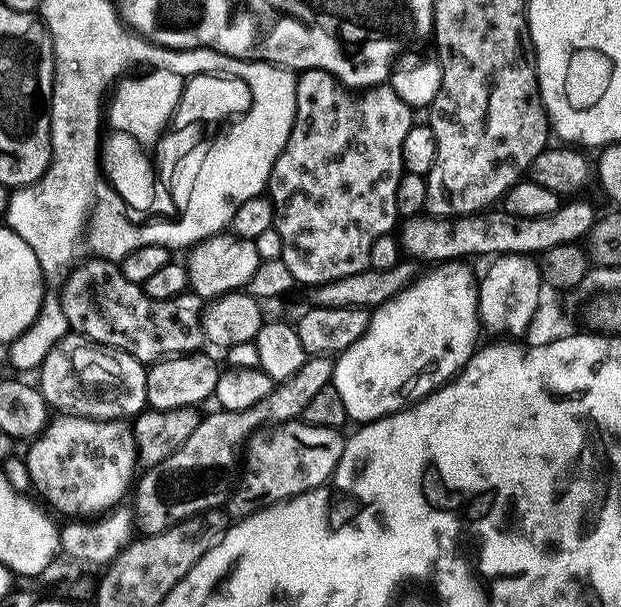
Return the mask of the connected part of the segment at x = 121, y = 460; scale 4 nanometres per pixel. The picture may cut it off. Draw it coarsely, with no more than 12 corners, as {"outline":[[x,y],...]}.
{"outline":[[57,414],[23,456],[54,513],[97,512],[138,461],[125,420]]}

